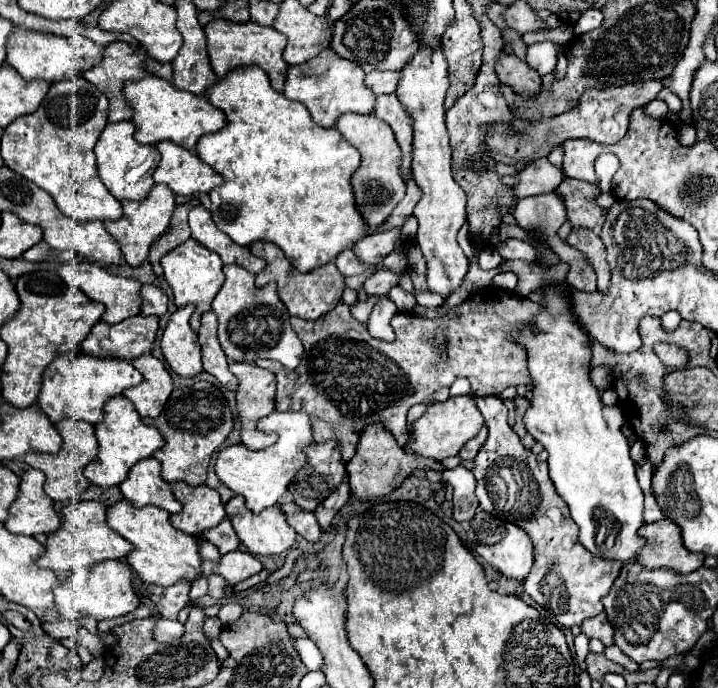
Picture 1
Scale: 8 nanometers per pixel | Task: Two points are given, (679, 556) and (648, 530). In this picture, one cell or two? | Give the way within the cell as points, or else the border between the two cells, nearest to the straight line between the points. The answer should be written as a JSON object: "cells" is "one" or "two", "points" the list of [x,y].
{"cells":"one","points":[[668,541]]}

